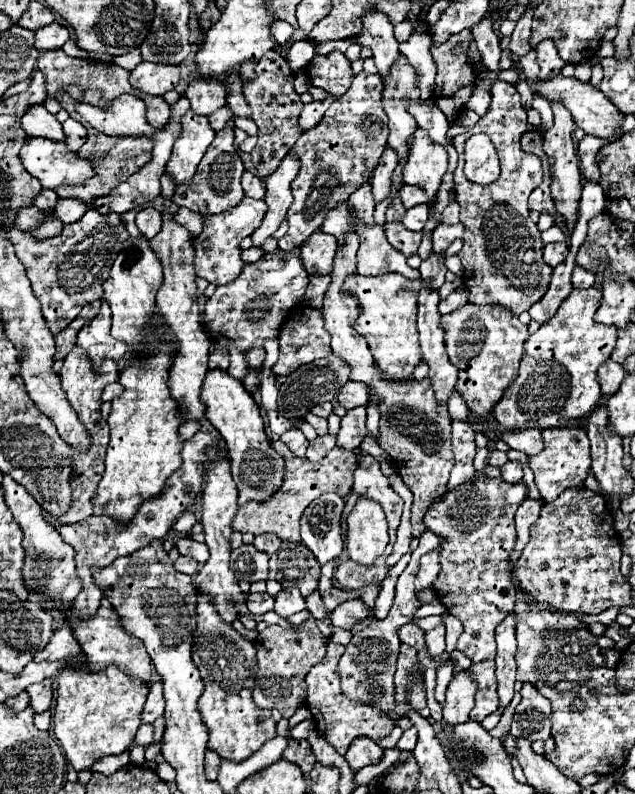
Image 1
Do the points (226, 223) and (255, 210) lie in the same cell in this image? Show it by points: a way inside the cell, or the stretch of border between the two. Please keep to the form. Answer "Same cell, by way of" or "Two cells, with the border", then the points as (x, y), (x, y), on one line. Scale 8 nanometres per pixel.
Same cell, by way of (241, 220)

